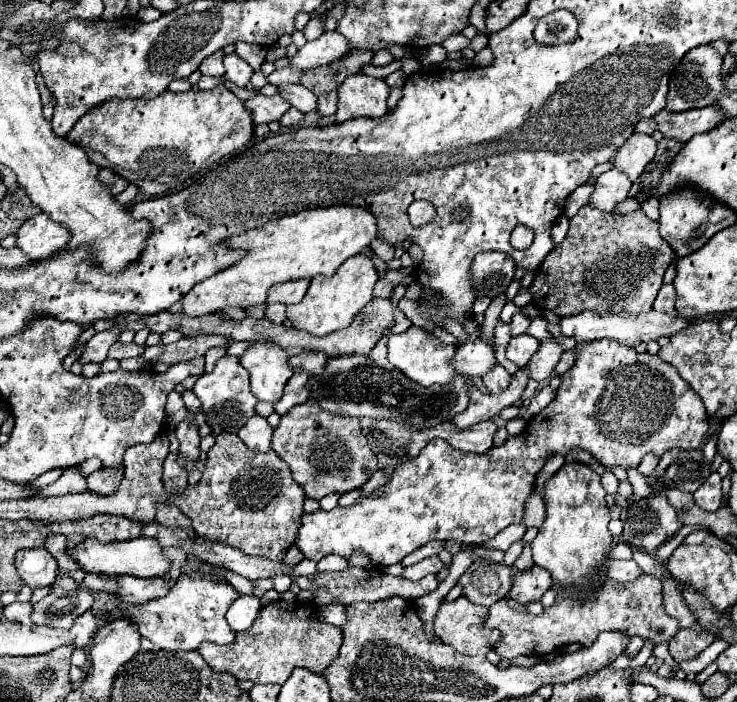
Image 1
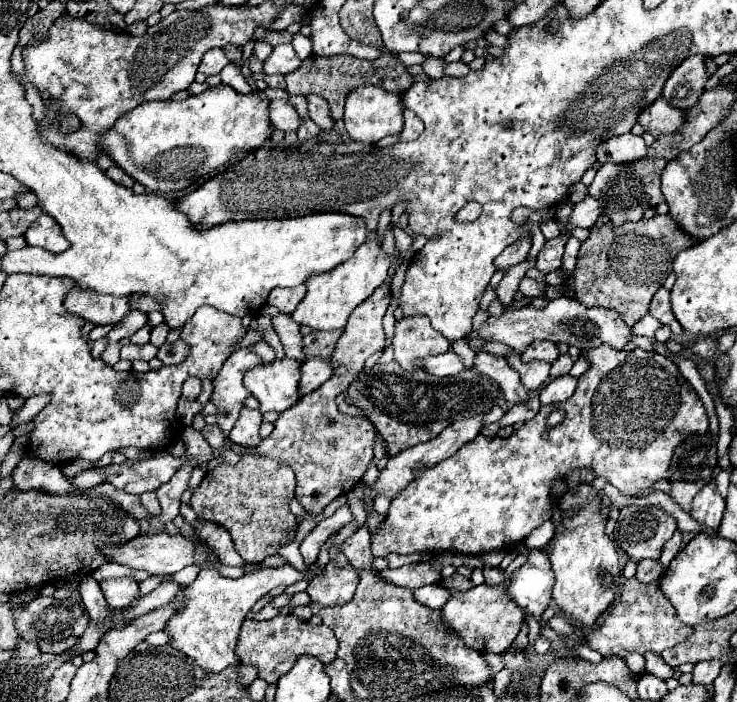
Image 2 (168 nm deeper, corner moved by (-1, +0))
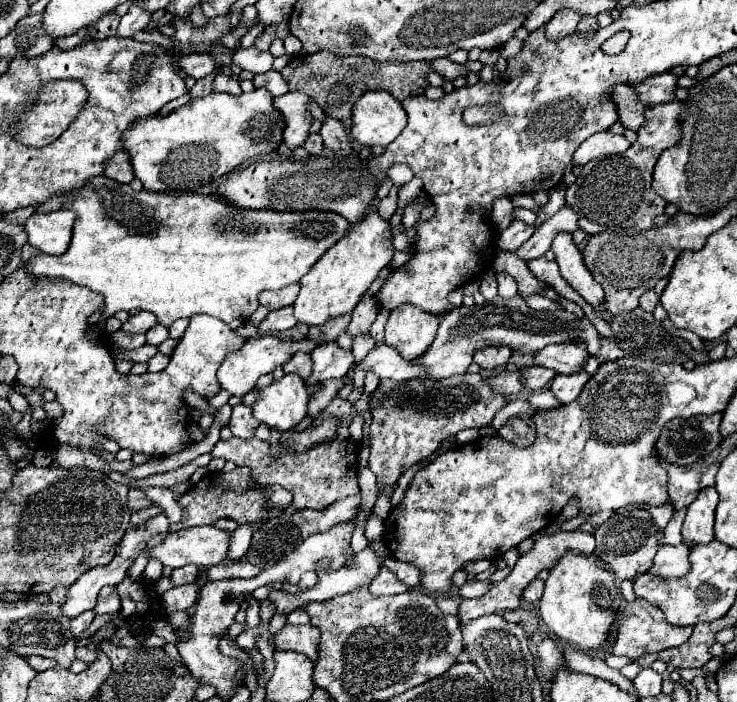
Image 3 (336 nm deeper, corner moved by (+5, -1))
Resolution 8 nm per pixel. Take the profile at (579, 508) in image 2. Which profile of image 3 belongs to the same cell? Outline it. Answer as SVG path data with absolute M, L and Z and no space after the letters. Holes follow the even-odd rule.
M566 552L564 558L560 558L560 562L550 570L544 594L540 598L540 616L546 628L560 640L584 652L602 650L620 604L622 592L618 588L616 576L612 576L600 560L594 556Z

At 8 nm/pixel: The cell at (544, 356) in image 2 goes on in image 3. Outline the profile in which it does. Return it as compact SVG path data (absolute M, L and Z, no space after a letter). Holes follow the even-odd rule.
M552 344L538 352L536 364L552 368L558 374L576 374L582 370L590 354L584 344Z

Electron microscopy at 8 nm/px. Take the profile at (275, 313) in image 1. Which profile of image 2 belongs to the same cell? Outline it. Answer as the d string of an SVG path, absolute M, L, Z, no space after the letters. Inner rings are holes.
M276 313L272 317L272 327L278 333L286 357L292 357L296 361L304 361L304 353L302 353L302 335L300 335L300 325L296 321L292 321L292 317L288 313Z

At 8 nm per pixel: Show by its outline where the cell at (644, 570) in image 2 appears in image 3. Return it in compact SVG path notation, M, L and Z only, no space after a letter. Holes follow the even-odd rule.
M662 544L654 558L654 566L648 572L662 578L682 578L690 572L688 554L690 554L690 546L686 544L678 544L678 546Z

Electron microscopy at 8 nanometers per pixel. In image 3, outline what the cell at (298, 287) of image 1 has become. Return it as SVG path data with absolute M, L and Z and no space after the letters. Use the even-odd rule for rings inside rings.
M290 284L290 286L284 286L284 288L276 290L276 292L260 292L258 302L262 306L266 306L268 310L278 310L278 308L294 304L294 300L298 296L298 290L300 290L298 284Z

